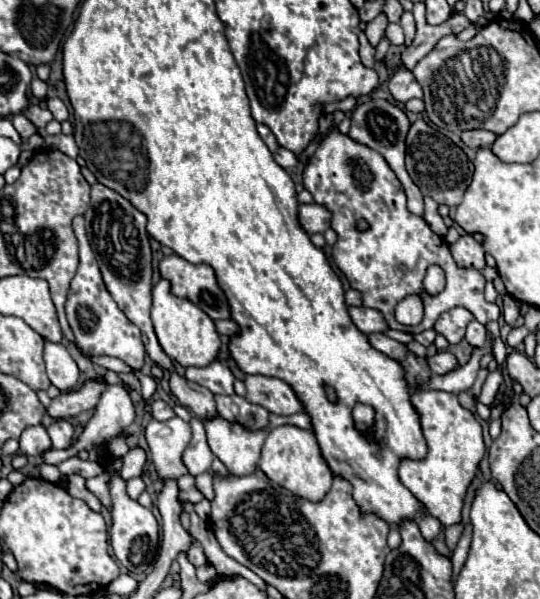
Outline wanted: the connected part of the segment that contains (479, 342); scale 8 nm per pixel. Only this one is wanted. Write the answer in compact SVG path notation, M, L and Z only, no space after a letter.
M472 320L466 328L466 342L470 346L484 346L486 344L486 328L478 320Z

